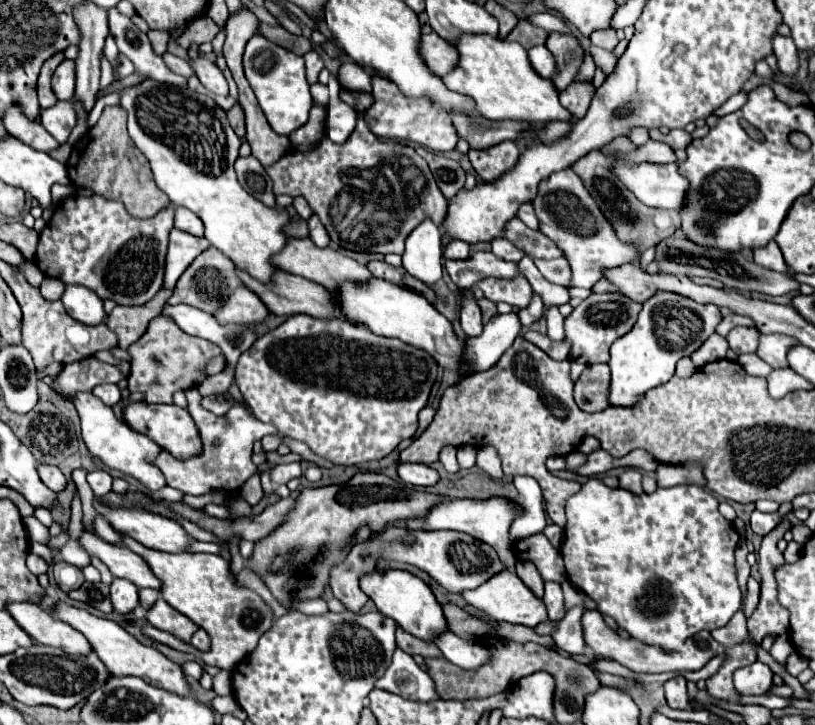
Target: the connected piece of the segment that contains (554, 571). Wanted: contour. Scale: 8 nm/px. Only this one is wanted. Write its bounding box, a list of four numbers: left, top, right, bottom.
[516,533,566,583]

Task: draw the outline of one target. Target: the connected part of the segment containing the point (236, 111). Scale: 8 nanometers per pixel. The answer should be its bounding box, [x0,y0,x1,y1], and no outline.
[228,105,246,139]

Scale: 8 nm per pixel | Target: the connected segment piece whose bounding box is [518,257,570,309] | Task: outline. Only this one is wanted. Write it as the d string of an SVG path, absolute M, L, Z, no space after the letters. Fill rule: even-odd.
M524 257L524 259L518 263L518 269L528 277L534 293L538 293L538 295L542 297L544 309L548 309L548 307L560 307L560 305L564 305L564 303L570 301L568 289L546 281L546 279L540 275L540 271L536 269L536 265L534 265L534 261L532 261L530 257Z

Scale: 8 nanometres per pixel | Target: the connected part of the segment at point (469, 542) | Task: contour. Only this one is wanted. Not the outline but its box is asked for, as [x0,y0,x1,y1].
[328,527,506,613]

